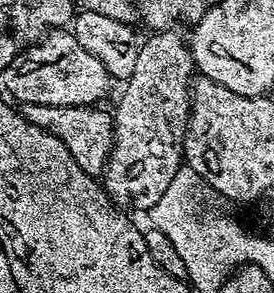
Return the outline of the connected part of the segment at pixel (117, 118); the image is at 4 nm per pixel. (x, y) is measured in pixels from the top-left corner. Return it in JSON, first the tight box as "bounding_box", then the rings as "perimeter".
{"bounding_box":[100,28,195,211],"perimeter":[[[173,28],[154,31],[149,34],[150,38],[143,40],[138,47],[136,55],[136,71],[132,71],[132,75],[124,82],[126,89],[122,93],[122,98],[118,101],[118,106],[112,109],[114,119],[114,145],[110,148],[110,157],[106,161],[106,167],[102,170],[100,184],[105,189],[107,196],[115,208],[123,211],[131,211],[130,209],[143,209],[149,211],[154,208],[156,203],[160,203],[160,195],[164,195],[164,191],[168,191],[168,183],[172,183],[172,179],[176,175],[176,171],[183,168],[184,154],[182,151],[182,138],[186,131],[186,121],[190,118],[190,86],[188,82],[195,76],[194,58],[190,55],[190,48],[185,36],[182,37],[178,33],[174,33]]]}

